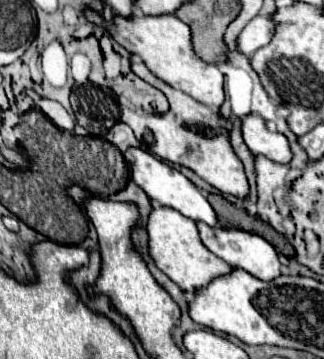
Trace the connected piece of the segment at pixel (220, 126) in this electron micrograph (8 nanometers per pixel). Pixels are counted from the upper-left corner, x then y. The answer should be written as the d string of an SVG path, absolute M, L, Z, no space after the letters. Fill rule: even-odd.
M136 55L132 57L132 71L140 79L144 79L146 83L150 83L156 89L164 91L164 95L170 101L170 111L164 113L162 117L142 117L142 115L138 115L134 111L122 111L120 121L126 123L134 131L140 145L148 153L160 157L162 161L178 163L182 167L192 169L200 179L204 179L206 183L216 187L220 193L234 195L238 199L248 197L250 185L248 185L248 179L244 175L244 165L238 159L238 155L234 153L234 149L232 149L230 133L226 129L226 119L220 113L212 111L208 105L192 99L184 91L178 91L178 89L166 85L164 81L160 81L158 77L154 77L150 73L150 69L146 69L144 61L140 57L136 57Z

